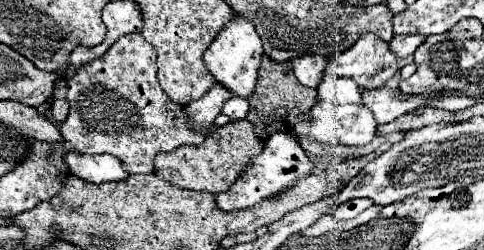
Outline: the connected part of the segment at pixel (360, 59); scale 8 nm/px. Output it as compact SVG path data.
M365 34L349 50L341 52L333 62L329 62L323 74L351 78L361 88L375 90L385 86L397 70L399 64L387 42L373 34Z

